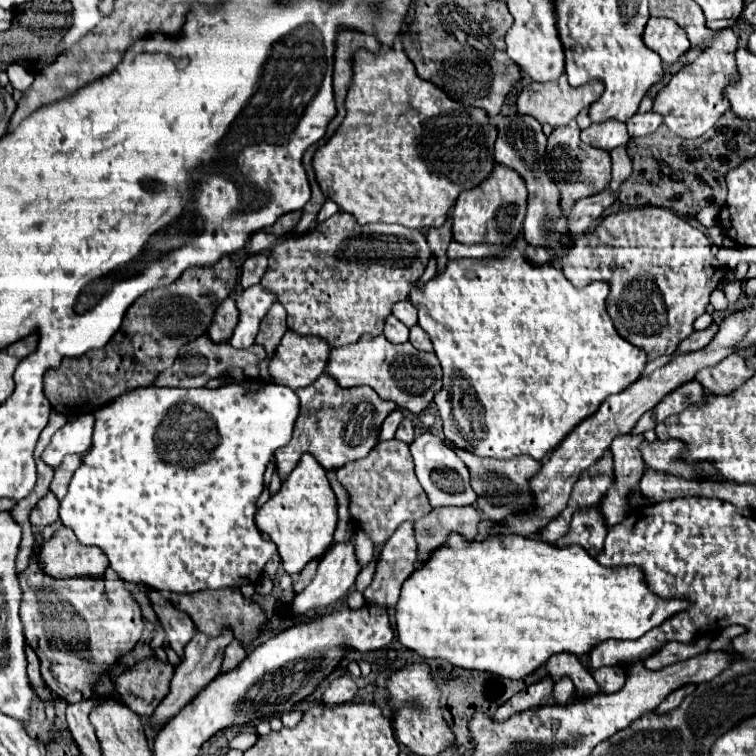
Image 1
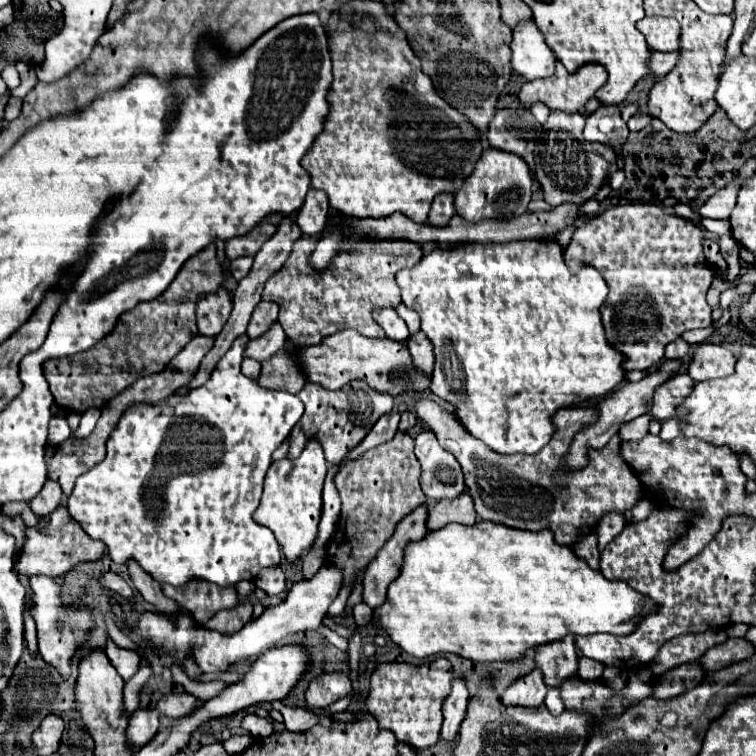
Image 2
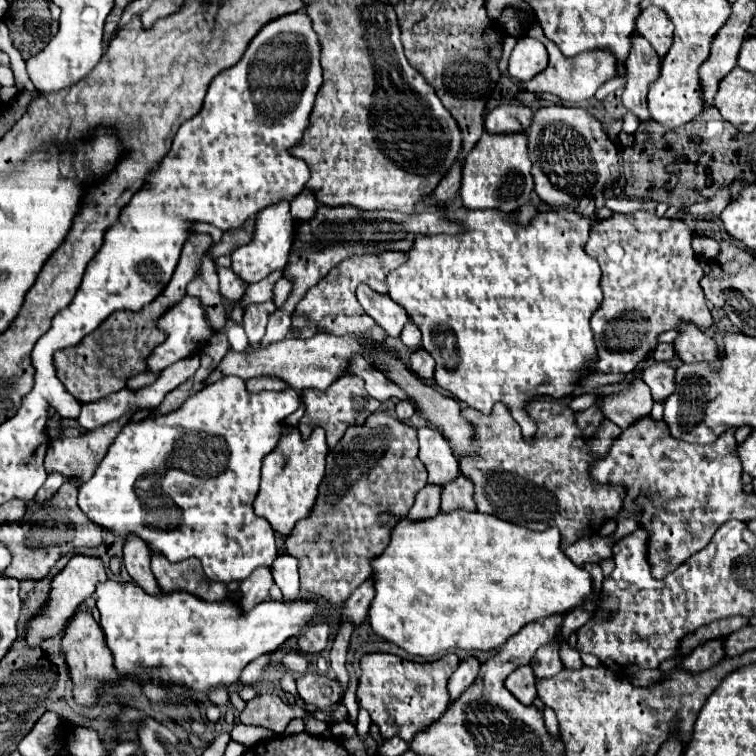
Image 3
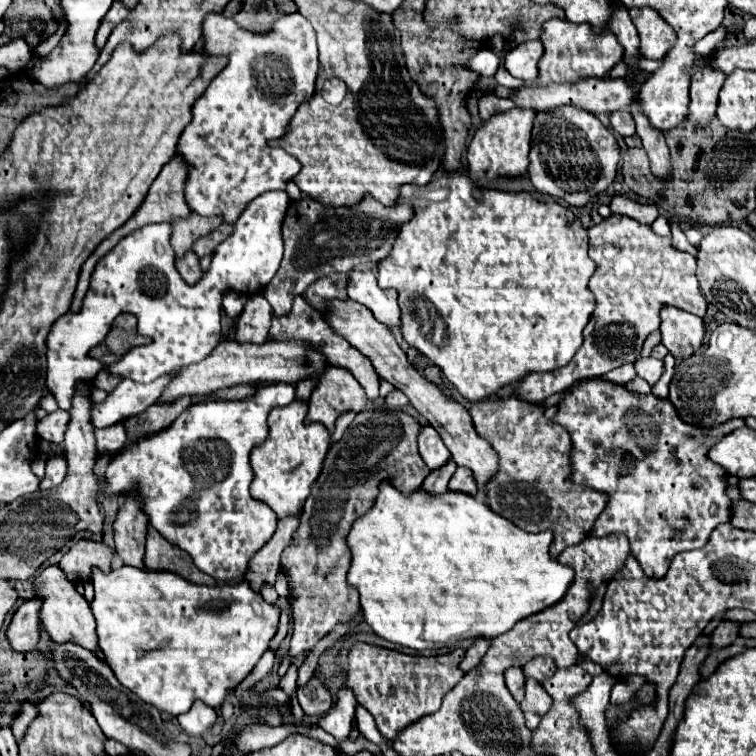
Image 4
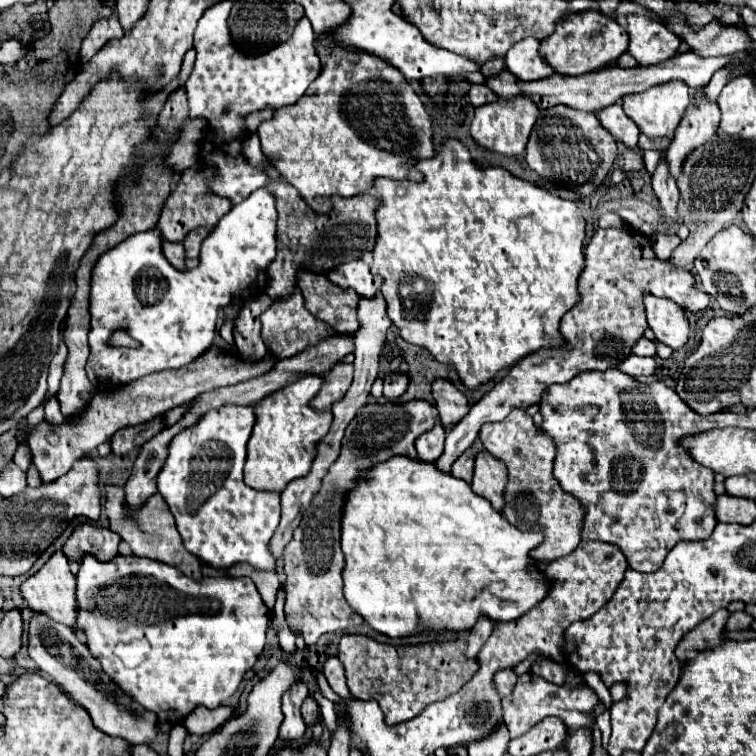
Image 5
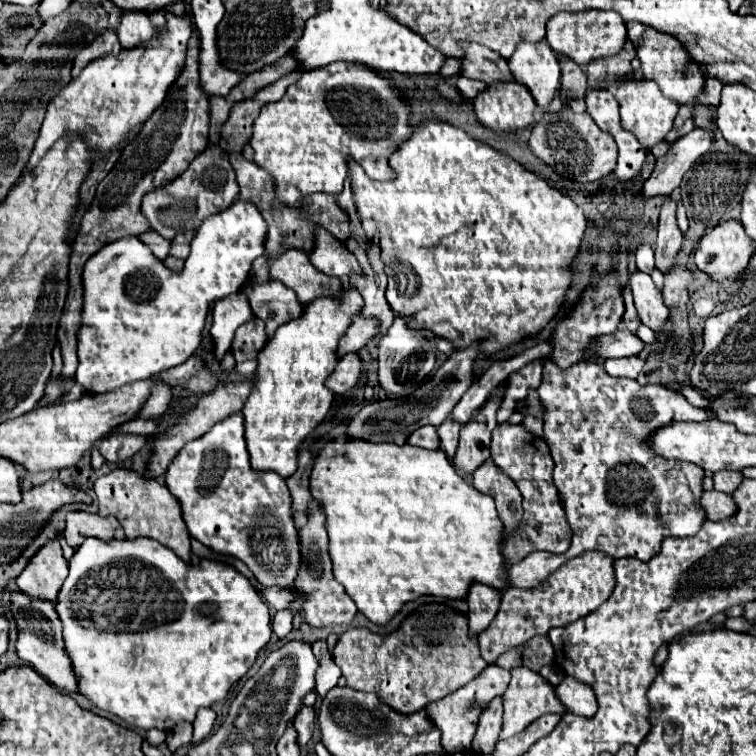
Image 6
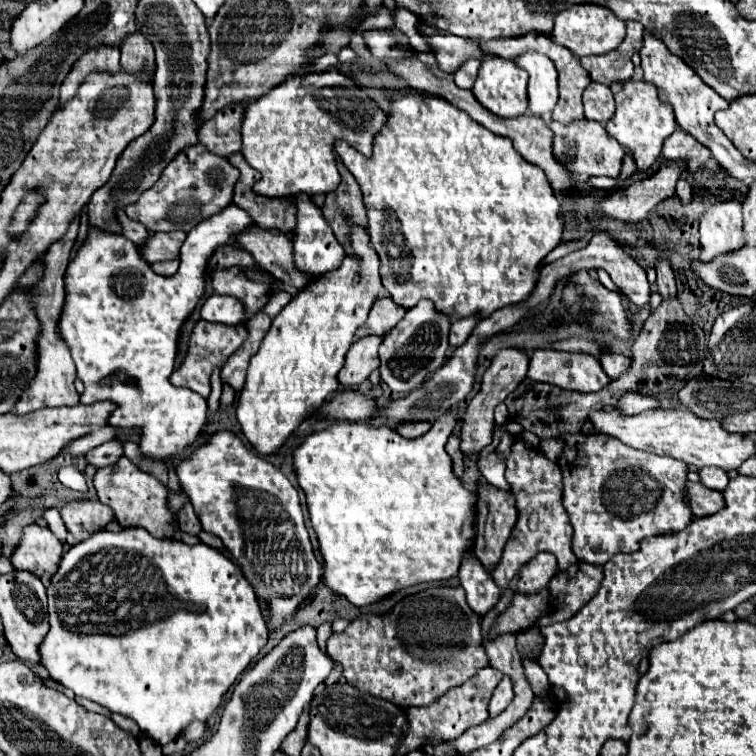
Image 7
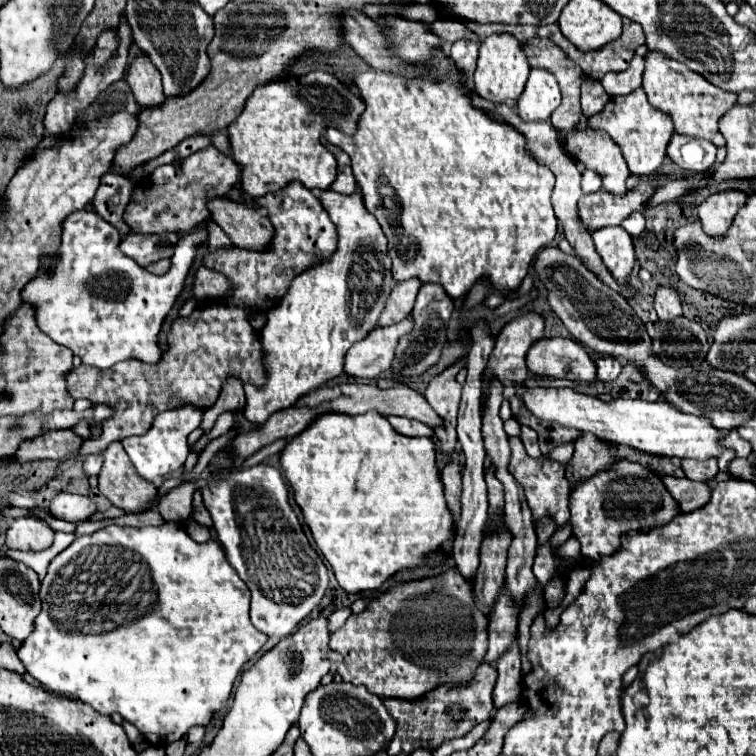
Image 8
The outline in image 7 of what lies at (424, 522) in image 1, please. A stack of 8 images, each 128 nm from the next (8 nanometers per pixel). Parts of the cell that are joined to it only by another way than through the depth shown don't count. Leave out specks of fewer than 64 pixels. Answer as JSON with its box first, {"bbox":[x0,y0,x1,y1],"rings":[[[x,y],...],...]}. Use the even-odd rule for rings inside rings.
{"bbox":[460,348,528,460],"rings":[[[508,348],[508,350],[500,350],[496,354],[496,358],[492,360],[490,368],[486,370],[484,374],[484,380],[482,380],[482,388],[480,392],[470,400],[468,408],[466,408],[466,414],[464,414],[464,422],[462,422],[462,444],[460,444],[460,450],[464,452],[466,458],[470,460],[476,460],[480,450],[484,446],[488,446],[492,442],[492,434],[494,434],[494,408],[504,402],[504,398],[516,390],[516,386],[524,380],[526,376],[526,370],[528,370],[528,356],[524,350],[518,350],[518,348]]]}

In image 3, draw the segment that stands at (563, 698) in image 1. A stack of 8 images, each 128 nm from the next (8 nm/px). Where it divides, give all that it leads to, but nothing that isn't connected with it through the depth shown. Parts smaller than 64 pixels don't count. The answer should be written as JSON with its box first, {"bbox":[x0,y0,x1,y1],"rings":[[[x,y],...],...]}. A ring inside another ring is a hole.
{"bbox":[544,708,558,736],"rings":[[[544,708],[544,722],[546,722],[546,728],[548,728],[548,732],[552,734],[552,736],[558,736],[558,718],[556,718],[556,714],[554,714],[554,710],[552,708]]]}

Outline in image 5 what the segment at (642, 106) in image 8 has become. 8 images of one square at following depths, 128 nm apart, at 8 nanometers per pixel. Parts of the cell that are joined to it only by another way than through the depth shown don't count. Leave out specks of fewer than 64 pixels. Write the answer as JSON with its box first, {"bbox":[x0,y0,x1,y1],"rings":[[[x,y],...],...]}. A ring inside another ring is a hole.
{"bbox":[622,80,690,138],"rings":[[[672,80],[666,84],[658,84],[652,86],[650,90],[642,92],[642,94],[630,94],[622,100],[622,108],[626,110],[626,116],[632,118],[636,122],[636,126],[640,128],[642,134],[650,136],[650,138],[662,138],[668,136],[676,130],[676,126],[680,124],[680,118],[690,102],[690,88],[682,82],[682,80]]]}

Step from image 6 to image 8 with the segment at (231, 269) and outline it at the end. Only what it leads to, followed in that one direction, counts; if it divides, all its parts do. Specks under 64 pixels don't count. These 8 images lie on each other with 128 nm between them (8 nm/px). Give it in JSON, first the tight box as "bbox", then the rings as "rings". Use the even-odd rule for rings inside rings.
{"bbox":[22,210,208,482],"rings":[[[80,210],[70,214],[70,218],[66,218],[66,224],[62,224],[60,258],[50,256],[42,260],[38,278],[34,278],[34,282],[28,282],[26,290],[22,292],[22,300],[36,306],[36,322],[42,328],[42,332],[46,332],[56,344],[70,348],[76,356],[80,356],[82,364],[100,370],[106,370],[116,362],[130,358],[136,358],[146,364],[160,362],[162,348],[158,344],[158,334],[162,322],[176,304],[178,296],[182,294],[186,276],[196,258],[196,248],[208,242],[208,230],[198,228],[180,238],[180,242],[174,246],[170,270],[164,276],[150,274],[146,268],[138,266],[132,258],[122,254],[118,250],[120,240],[120,232],[114,226],[110,226],[104,218],[100,218],[96,212]],[[186,404],[176,410],[166,410],[166,412],[158,414],[156,420],[152,422],[152,428],[148,430],[148,434],[125,438],[122,445],[130,456],[132,464],[136,466],[138,474],[152,482],[152,480],[166,476],[166,474],[178,470],[180,466],[184,466],[186,456],[190,452],[188,436],[192,430],[196,430],[200,426],[200,422],[202,422],[202,408]]]}

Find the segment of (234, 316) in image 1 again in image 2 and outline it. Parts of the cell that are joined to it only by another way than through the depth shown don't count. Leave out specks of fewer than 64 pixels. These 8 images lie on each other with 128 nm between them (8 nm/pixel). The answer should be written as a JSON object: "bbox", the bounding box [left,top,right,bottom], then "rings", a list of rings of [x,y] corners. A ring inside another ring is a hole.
{"bbox":[198,288,232,338],"rings":[[[224,288],[218,290],[218,294],[210,294],[210,298],[202,298],[202,302],[198,302],[200,334],[212,336],[212,338],[218,336],[230,316],[230,312],[232,312],[232,300]]]}

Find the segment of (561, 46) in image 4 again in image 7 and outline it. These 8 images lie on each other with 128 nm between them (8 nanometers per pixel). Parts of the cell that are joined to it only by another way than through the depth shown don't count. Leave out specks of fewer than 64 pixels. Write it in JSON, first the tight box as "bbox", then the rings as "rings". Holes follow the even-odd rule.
{"bbox":[550,6,626,56],"rings":[[[570,6],[562,10],[554,20],[554,30],[550,34],[552,42],[568,48],[576,56],[590,56],[590,54],[608,54],[622,44],[626,36],[626,24],[614,16],[612,10],[602,6]]]}

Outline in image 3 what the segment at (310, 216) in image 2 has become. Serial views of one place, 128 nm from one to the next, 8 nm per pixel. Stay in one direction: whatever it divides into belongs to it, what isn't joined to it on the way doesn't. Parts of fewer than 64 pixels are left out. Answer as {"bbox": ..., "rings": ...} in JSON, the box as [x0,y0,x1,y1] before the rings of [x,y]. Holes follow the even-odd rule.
{"bbox":[241,190,318,307],"rings":[[[304,190],[290,204],[290,214],[294,222],[306,222],[312,214],[316,214],[316,210],[318,210],[318,200],[312,190]],[[283,270],[274,271],[260,282],[248,285],[244,292],[244,296],[241,298],[242,307],[247,307],[252,303],[272,301],[274,284],[282,275]]]}

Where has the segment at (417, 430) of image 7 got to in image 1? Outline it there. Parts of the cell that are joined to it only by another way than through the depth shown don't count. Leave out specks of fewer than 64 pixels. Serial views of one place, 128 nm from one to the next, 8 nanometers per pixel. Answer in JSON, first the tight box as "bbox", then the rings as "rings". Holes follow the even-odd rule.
{"bbox":[410,432,476,508],"rings":[[[424,432],[420,434],[412,446],[410,452],[414,456],[414,464],[416,464],[416,476],[422,484],[422,488],[428,494],[428,500],[432,504],[432,508],[442,508],[442,506],[476,506],[476,492],[470,486],[470,472],[468,466],[456,456],[456,452],[442,442],[438,436],[434,436],[432,432]]]}

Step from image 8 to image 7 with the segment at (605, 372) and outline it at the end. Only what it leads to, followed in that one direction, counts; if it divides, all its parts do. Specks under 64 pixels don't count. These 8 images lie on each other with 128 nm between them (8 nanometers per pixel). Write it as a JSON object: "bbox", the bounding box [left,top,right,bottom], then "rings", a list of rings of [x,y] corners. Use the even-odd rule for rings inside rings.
{"bbox":[600,354,630,380],"rings":[[[604,354],[600,358],[600,364],[606,370],[606,374],[612,380],[616,380],[622,372],[626,372],[630,368],[630,356],[624,356],[624,354]]]}

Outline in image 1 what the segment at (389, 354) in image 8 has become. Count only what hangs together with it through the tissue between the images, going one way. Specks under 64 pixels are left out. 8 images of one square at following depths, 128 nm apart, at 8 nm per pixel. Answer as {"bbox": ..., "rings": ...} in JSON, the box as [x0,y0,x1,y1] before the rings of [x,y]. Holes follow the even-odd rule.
{"bbox":[274,374,396,482],"rings":[[[322,374],[306,388],[298,388],[296,394],[300,398],[300,416],[294,424],[292,440],[286,446],[278,448],[274,454],[278,476],[282,482],[306,452],[310,452],[324,470],[338,470],[350,460],[366,458],[378,444],[382,422],[396,408],[394,402],[378,398],[378,394],[374,394],[374,390],[370,390],[368,386],[342,390],[330,374]]]}

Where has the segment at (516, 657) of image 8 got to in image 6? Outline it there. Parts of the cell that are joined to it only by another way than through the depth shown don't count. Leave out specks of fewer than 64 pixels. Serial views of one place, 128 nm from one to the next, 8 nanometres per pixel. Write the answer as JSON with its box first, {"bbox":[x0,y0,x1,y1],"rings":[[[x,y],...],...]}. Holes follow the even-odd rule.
{"bbox":[472,698,502,754],"rings":[[[494,698],[488,708],[482,712],[478,730],[472,740],[472,752],[476,754],[492,754],[498,742],[498,734],[502,730],[502,700]]]}

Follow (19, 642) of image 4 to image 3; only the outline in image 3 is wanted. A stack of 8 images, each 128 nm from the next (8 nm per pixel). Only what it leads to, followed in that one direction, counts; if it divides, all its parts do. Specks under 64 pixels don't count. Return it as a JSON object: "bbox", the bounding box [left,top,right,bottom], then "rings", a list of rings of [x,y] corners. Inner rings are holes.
{"bbox":[26,556,106,644],"rings":[[[74,556],[74,558],[68,562],[68,566],[54,578],[52,590],[50,590],[50,602],[46,604],[46,608],[44,608],[44,612],[42,612],[40,616],[32,618],[32,622],[30,622],[30,626],[28,626],[28,636],[26,636],[26,640],[28,640],[30,644],[38,644],[38,642],[42,642],[42,640],[46,640],[46,638],[62,632],[62,630],[68,626],[70,618],[78,612],[80,604],[94,594],[98,582],[106,582],[106,570],[104,570],[102,562],[100,562],[98,558]]]}

